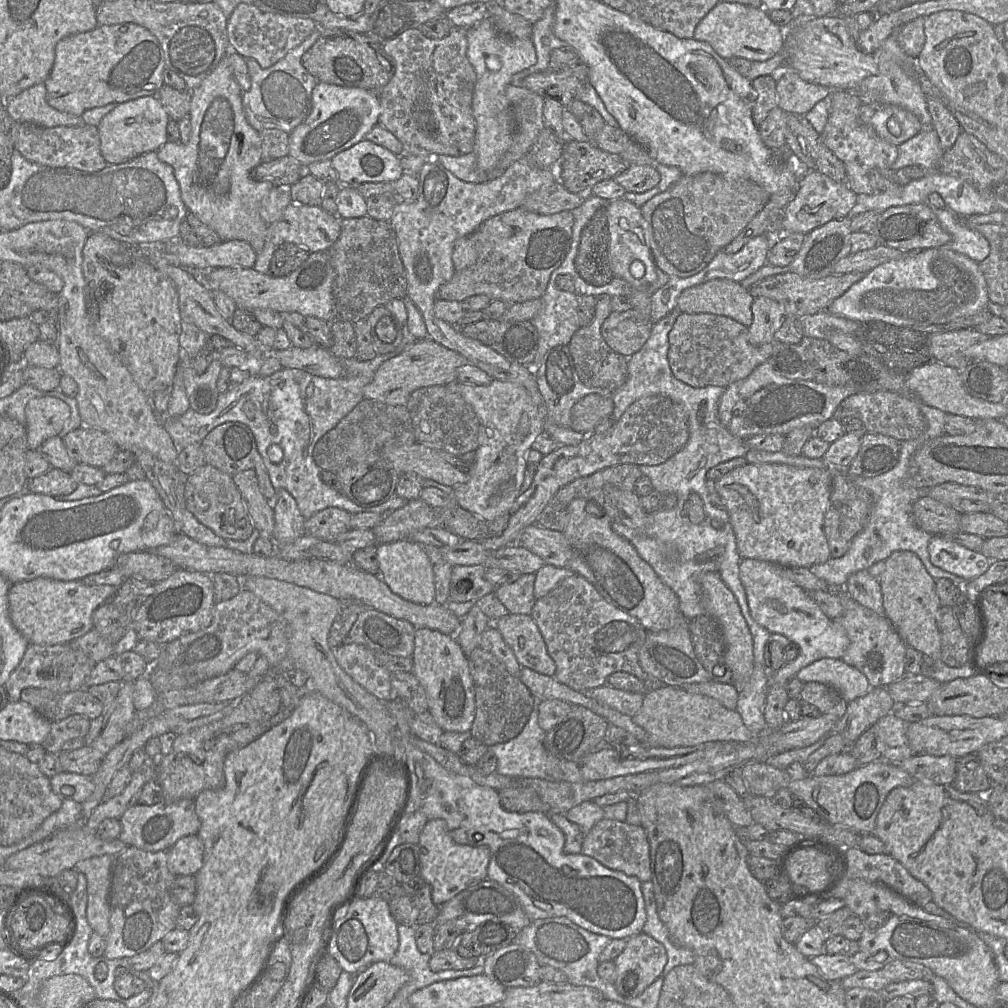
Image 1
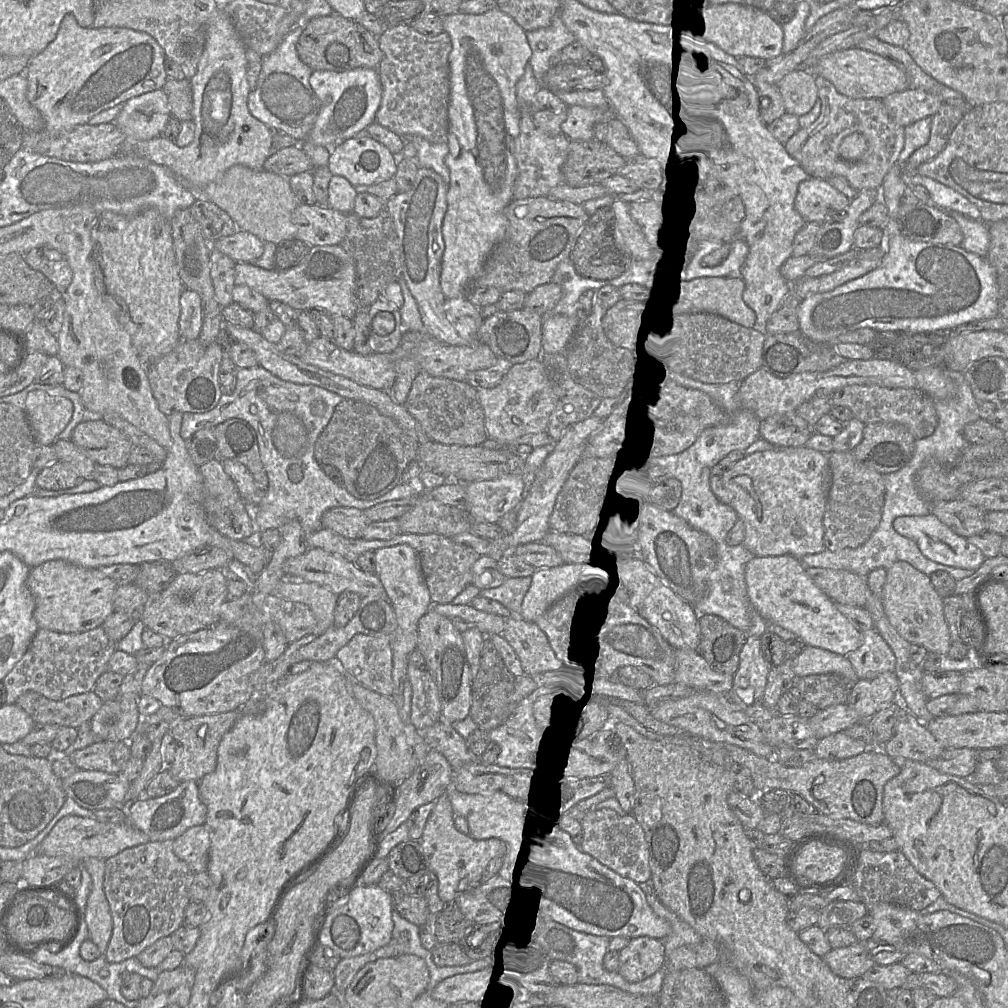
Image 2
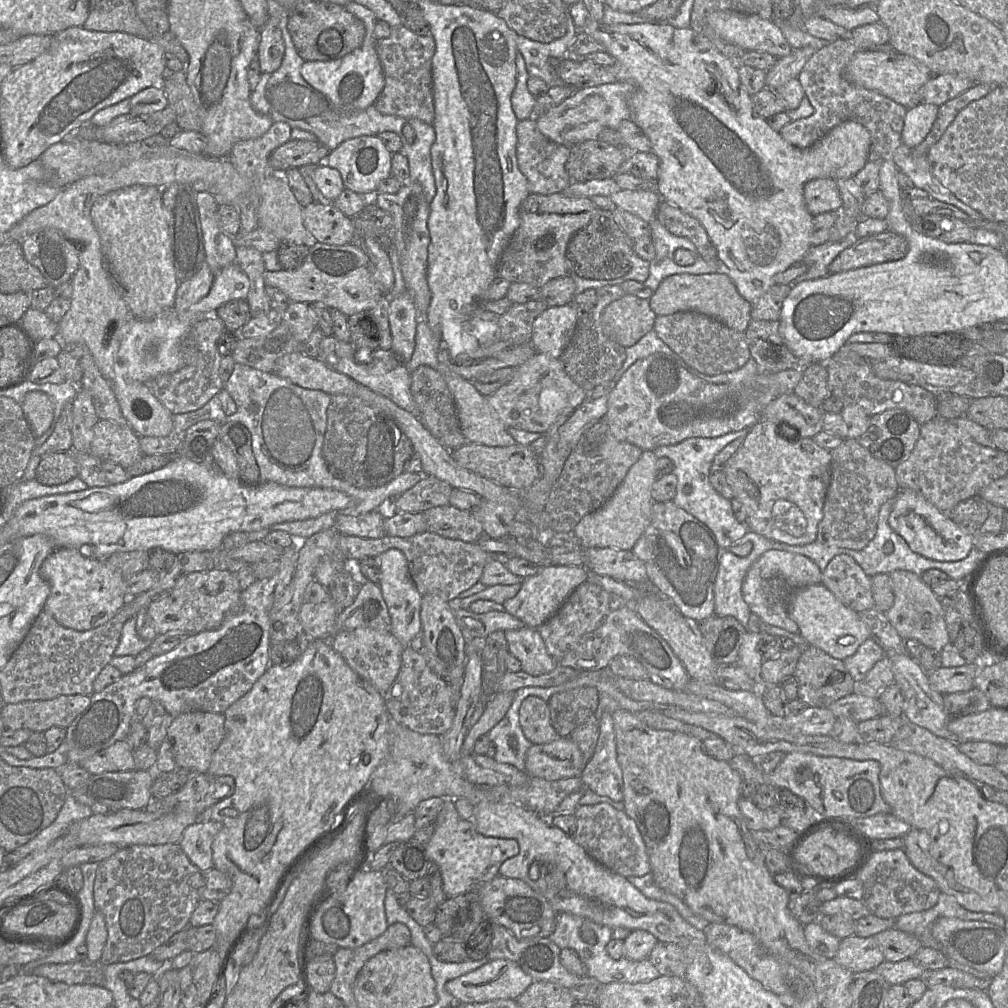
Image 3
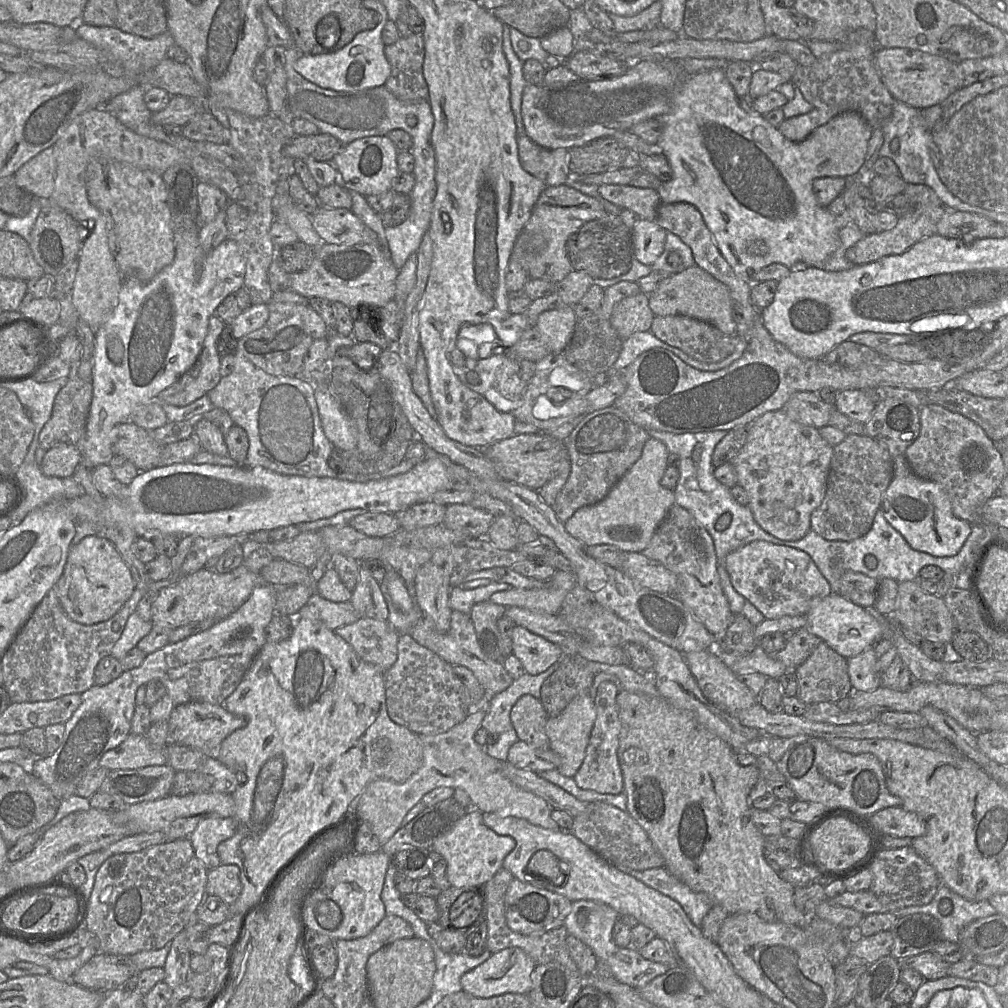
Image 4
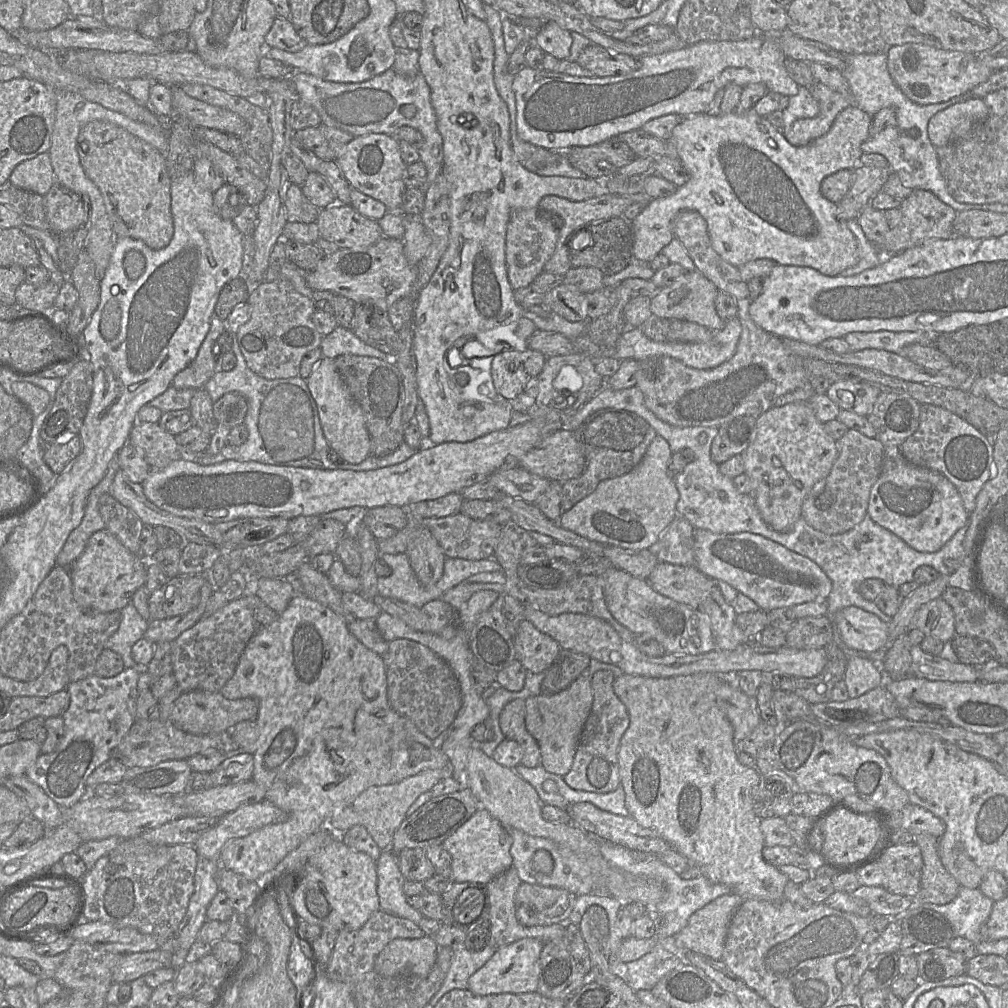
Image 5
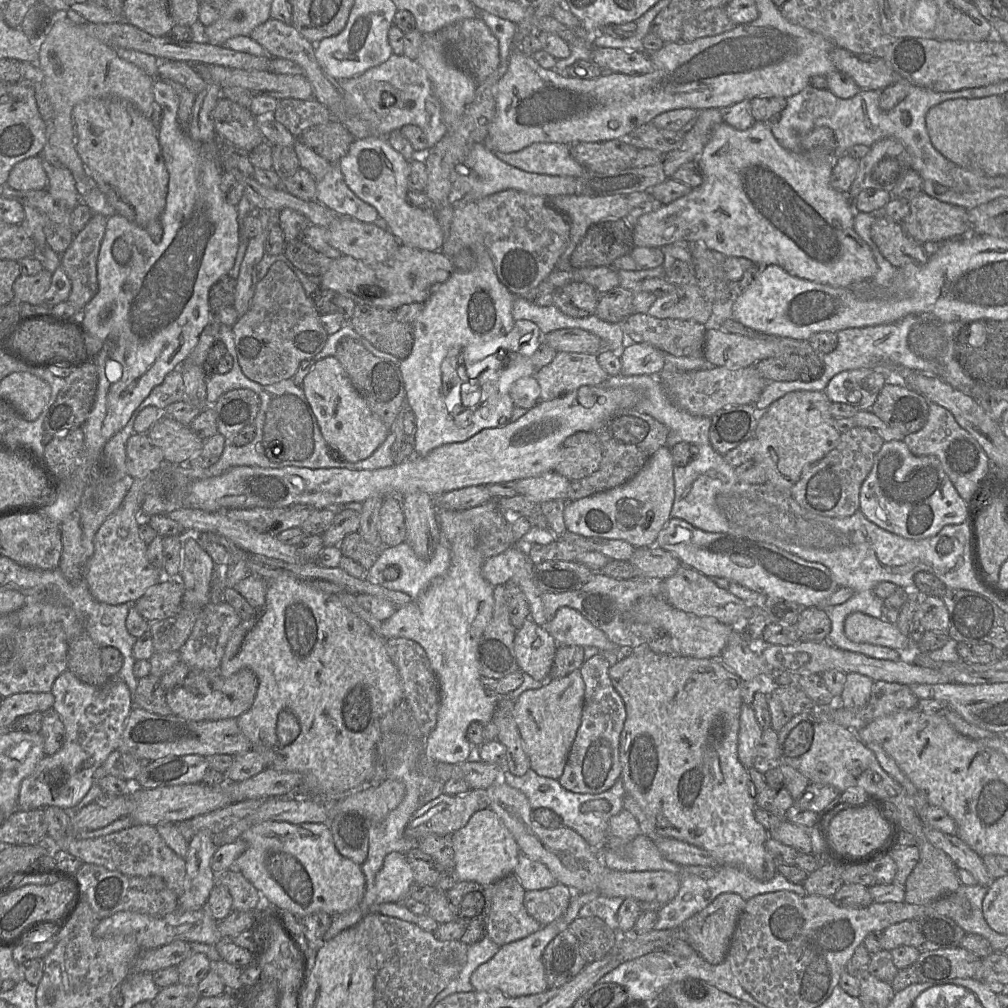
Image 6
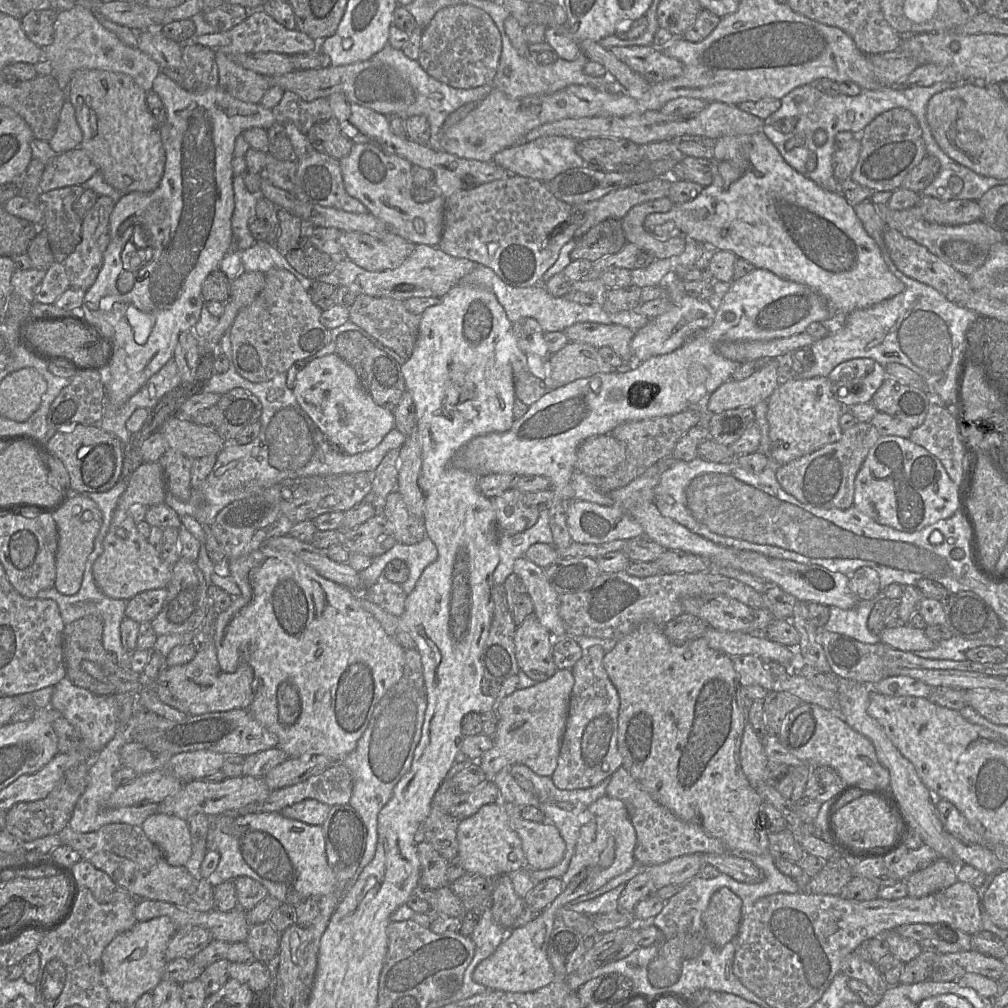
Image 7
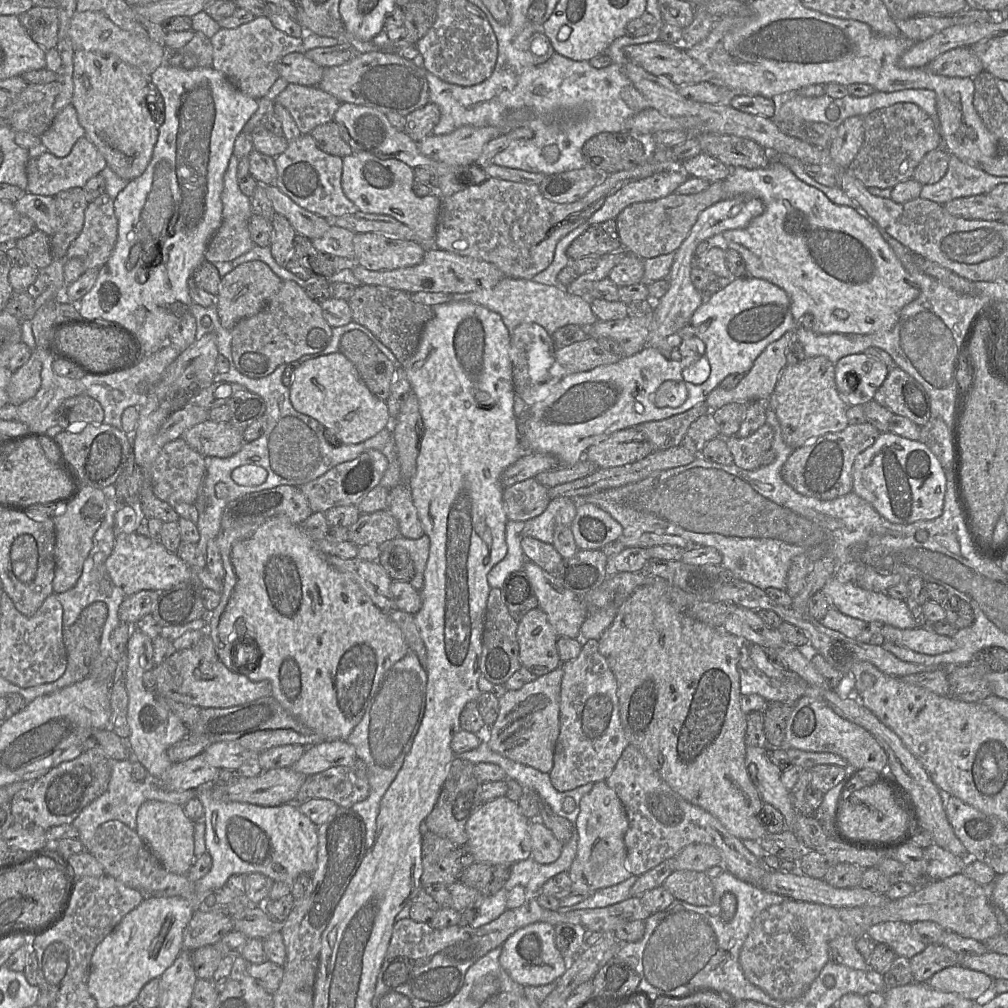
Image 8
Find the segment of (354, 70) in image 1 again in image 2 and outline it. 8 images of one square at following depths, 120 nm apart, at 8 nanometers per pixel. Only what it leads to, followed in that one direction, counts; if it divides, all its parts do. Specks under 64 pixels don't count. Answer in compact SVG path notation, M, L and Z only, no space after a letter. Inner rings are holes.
M335 12L319 16L303 24L296 49L300 60L313 71L346 72L356 68L377 70L383 57L378 37L374 36L357 21L347 19Z

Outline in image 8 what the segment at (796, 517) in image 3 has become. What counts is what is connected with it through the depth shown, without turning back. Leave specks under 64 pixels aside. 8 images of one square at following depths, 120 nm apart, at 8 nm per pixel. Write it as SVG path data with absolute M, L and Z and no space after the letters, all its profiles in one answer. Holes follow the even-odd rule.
M825 356L805 358L794 365L787 364L769 398L769 407L777 415L785 443L793 449L827 433L842 431L849 425L846 415L849 405L837 390L835 364Z

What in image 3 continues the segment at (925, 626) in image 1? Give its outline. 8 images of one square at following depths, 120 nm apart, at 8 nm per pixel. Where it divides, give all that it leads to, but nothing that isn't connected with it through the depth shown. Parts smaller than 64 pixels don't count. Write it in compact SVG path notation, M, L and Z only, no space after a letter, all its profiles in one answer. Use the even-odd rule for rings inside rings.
M895 570L890 573L893 585L894 601L891 608L885 613L889 622L904 639L916 639L925 647L941 652L948 644L949 635L944 619L943 607L940 598L932 591L921 576L907 571Z

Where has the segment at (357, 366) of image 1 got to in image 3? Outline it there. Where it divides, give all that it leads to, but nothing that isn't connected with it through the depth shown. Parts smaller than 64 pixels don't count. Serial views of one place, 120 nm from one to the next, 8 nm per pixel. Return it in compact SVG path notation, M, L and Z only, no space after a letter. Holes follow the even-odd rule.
M235 363L233 372L223 388L236 405L234 414L226 415L222 410L220 399L214 396L198 410L172 414L173 432L185 434L188 428L202 420L213 420L220 425L229 422L241 423L251 433L252 451L260 470L260 482L274 482L286 487L332 489L346 494L352 500L352 505L344 509L329 511L315 518L273 524L249 532L248 542L262 541L273 531L285 532L296 541L302 542L318 532L334 529L338 515L358 516L384 510L395 498L411 489L423 478L423 471L421 473L403 471L384 486L361 489L332 476L322 455L327 409L331 396L321 390L305 389L273 372L262 372L239 363Z

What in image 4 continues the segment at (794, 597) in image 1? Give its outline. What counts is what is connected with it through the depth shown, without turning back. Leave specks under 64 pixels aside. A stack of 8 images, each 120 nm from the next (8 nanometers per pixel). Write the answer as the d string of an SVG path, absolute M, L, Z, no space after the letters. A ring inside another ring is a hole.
M839 594L814 599L806 614L806 628L830 648L848 659L862 653L882 639L880 623L865 608L852 603Z

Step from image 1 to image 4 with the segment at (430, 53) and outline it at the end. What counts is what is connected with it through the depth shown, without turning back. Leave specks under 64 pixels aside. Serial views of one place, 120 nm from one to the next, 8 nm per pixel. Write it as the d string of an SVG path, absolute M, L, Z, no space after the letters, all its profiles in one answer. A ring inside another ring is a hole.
M413 33L407 37L400 37L394 44L385 45L384 53L391 67L390 76L384 84L388 91L401 101L428 100L428 85L423 76L425 47L422 34Z

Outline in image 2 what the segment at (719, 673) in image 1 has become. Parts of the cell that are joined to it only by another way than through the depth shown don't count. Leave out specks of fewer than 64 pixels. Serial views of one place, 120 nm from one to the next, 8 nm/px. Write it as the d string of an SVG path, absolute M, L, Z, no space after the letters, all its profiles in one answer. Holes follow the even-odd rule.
M713 614L698 615L698 626L698 652L712 669L734 676L747 634Z

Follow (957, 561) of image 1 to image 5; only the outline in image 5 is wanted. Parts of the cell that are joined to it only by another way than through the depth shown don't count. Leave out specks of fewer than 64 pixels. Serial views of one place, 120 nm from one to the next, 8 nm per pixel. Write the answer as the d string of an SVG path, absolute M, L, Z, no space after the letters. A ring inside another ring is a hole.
M894 445L884 448L882 471L871 488L867 514L919 552L938 551L970 516L956 487L943 474L908 462Z

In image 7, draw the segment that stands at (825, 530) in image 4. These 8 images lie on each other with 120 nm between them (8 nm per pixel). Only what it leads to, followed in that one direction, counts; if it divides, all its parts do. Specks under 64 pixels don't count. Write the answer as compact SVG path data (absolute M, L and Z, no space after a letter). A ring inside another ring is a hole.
M858 422L843 431L838 441L780 465L776 472L778 483L803 504L823 509L848 509L854 503L856 475L879 437L879 432L870 422Z

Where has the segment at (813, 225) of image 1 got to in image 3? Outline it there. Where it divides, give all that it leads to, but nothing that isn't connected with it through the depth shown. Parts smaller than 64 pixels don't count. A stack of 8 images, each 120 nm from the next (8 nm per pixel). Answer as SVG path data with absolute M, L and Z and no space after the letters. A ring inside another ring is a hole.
M816 178L804 185L806 208L813 216L837 211L843 207L841 194L835 179Z

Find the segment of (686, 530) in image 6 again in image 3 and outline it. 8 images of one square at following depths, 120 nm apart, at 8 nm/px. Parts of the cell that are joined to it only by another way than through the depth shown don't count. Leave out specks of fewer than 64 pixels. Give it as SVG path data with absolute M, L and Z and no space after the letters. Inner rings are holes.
M769 549L749 568L742 584L742 596L752 613L765 623L799 633L798 625L789 617L788 600L795 589L821 583L822 571L808 557L789 551Z

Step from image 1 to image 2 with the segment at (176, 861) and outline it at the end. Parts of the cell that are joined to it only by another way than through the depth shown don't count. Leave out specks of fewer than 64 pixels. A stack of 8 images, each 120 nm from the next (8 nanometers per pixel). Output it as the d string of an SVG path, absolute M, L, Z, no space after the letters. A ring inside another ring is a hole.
M206 825L193 826L172 841L175 855L186 862L193 873L207 871L210 832Z

